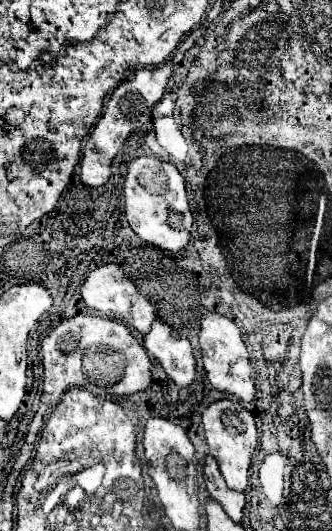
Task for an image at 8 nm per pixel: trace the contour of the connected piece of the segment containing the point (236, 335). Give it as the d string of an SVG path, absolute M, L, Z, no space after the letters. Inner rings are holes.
M210 312L202 320L200 346L202 346L202 362L204 362L208 382L220 392L228 392L242 402L252 402L256 396L254 368L252 368L250 352L248 352L244 338L242 338L240 328L230 318Z

